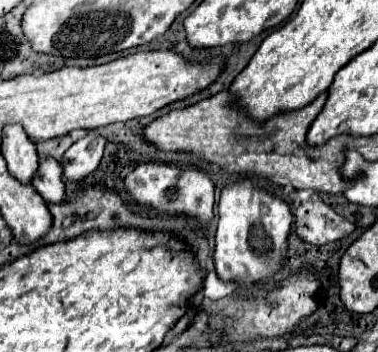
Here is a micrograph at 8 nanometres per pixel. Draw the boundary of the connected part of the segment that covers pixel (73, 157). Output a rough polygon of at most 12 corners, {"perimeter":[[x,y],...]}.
{"perimeter":[[97,132],[63,156],[63,176],[77,182],[101,162],[107,140]]}

